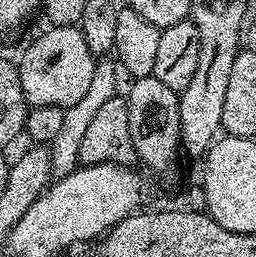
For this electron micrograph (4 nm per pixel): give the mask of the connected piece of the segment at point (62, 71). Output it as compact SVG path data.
M53 25L46 29L45 33L37 41L30 42L28 50L18 57L22 95L29 106L58 107L65 110L78 103L78 99L82 99L84 92L90 88L98 57L90 51L90 47L86 47L86 39L77 26Z

